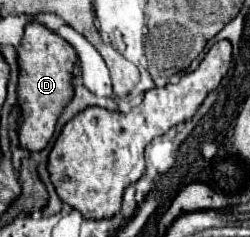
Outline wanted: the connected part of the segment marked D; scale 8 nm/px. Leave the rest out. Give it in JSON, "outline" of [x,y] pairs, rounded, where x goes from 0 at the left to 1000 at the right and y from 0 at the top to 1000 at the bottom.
{"outline":[[[124,84],[100,110],[100,152],[68,203],[76,262],[76,354],[68,354],[68,447],[76,447],[76,616],[116,641],[156,641],[188,616],[220,557],[228,498],[260,439],[292,414],[292,287],[308,262],[300,211],[236,143],[196,135],[164,93]]]}

